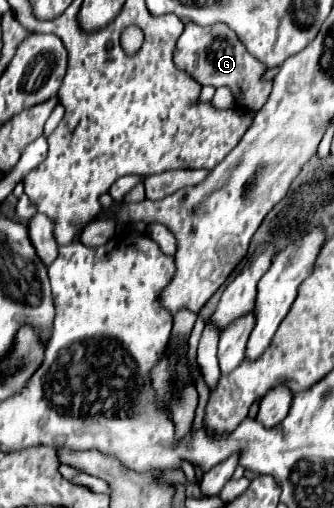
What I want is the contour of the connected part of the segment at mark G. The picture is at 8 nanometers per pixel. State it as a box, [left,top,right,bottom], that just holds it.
[173,22,271,112]

